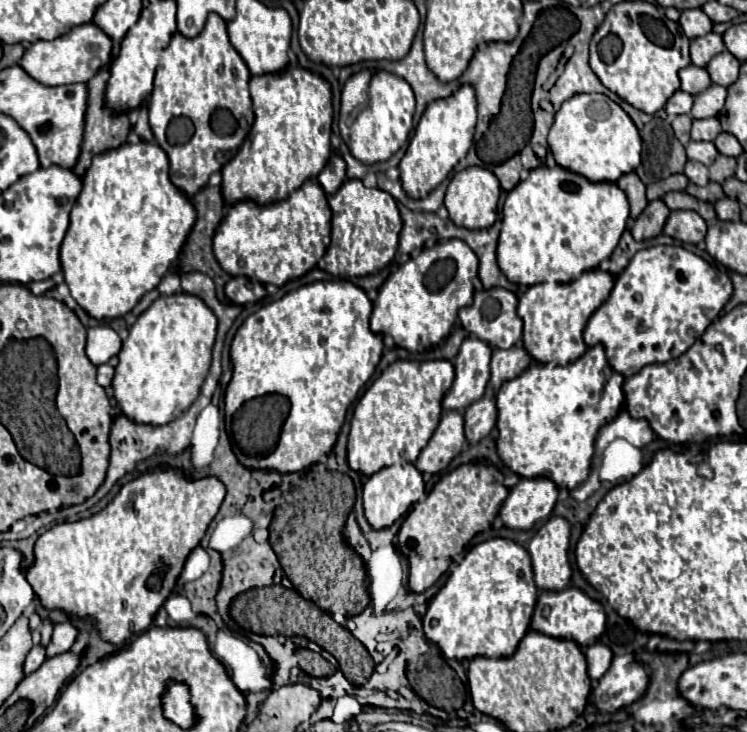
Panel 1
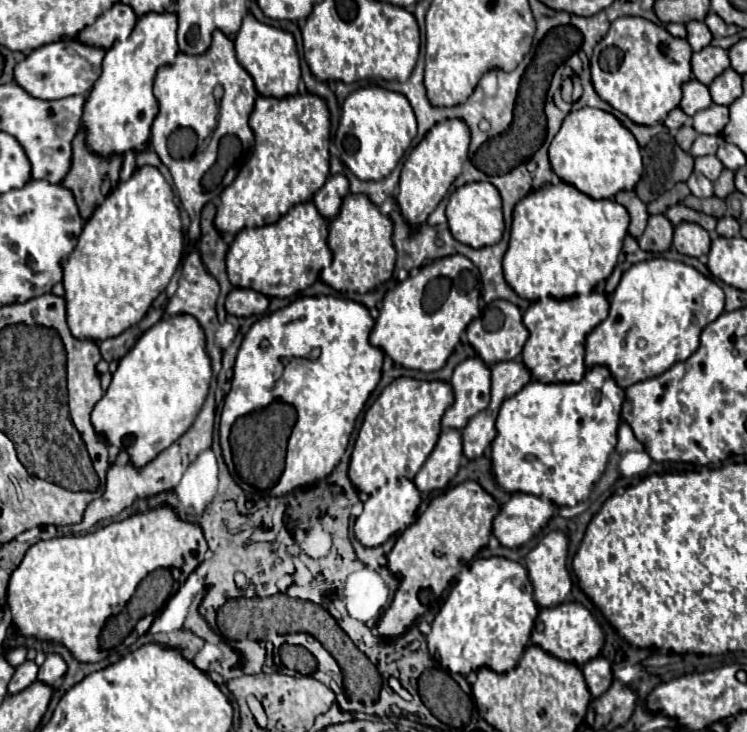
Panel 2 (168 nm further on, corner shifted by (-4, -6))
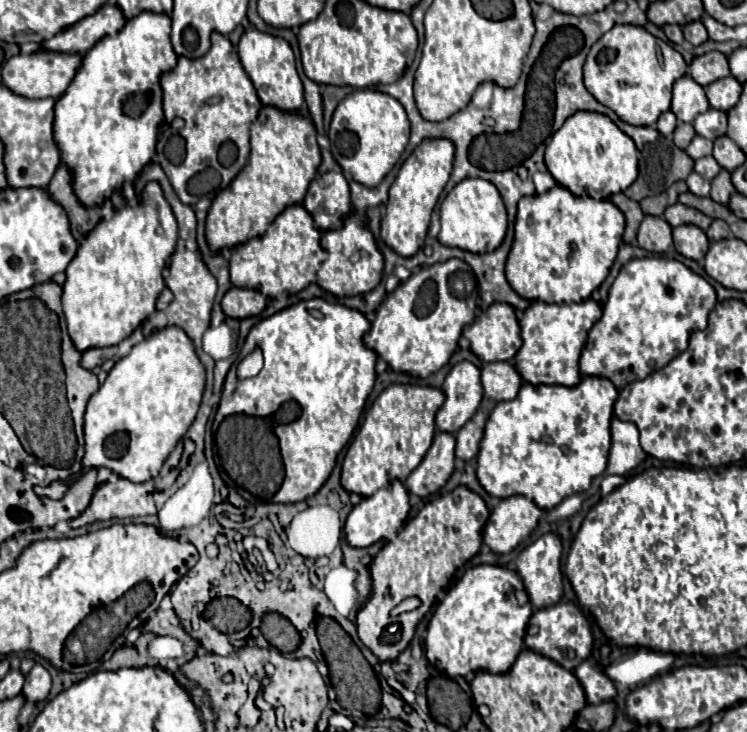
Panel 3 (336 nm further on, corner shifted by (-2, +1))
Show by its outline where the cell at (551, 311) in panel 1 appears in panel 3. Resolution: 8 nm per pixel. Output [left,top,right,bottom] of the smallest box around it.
[516,298,602,384]

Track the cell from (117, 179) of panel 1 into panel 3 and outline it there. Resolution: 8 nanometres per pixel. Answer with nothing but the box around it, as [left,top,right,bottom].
[64,182,178,350]

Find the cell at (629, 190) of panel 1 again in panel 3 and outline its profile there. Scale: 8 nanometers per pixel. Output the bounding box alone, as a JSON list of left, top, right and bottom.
[610,192,644,244]

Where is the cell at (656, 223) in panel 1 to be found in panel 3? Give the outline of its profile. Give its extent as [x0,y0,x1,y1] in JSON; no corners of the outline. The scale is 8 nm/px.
[638,216,672,254]

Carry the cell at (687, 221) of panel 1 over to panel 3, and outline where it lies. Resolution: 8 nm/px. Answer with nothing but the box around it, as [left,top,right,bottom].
[674,224,710,260]

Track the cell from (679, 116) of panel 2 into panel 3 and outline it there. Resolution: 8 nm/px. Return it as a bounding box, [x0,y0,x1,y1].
[656,110,678,136]

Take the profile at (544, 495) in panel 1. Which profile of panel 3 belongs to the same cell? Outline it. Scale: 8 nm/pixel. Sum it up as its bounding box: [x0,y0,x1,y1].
[484,496,542,554]

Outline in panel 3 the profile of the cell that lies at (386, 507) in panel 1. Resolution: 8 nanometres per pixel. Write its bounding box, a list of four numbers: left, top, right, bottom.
[344,480,410,548]

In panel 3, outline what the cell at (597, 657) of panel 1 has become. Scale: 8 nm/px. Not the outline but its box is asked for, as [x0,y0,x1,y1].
[574,660,616,704]

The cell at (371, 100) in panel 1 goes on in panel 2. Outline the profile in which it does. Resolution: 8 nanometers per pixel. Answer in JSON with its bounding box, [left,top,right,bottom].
[334,87,416,181]

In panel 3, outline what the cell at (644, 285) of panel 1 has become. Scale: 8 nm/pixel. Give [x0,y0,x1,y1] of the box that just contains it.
[580,256,716,388]

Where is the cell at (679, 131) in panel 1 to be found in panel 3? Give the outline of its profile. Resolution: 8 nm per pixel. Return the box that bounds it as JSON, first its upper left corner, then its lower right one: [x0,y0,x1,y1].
[674,122,696,150]

